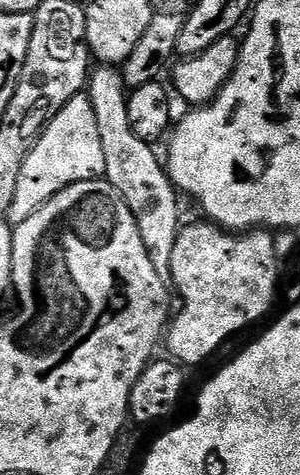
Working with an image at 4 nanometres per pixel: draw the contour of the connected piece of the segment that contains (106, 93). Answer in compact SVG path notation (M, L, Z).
M99 65L92 68L85 86L85 96L93 103L93 115L97 118L97 132L101 135L101 147L105 147L105 179L125 199L129 211L133 211L133 219L137 223L137 231L141 231L141 243L145 243L145 251L149 251L149 260L157 271L157 275L170 278L173 263L173 243L177 243L177 235L181 228L179 221L179 200L171 176L167 174L164 162L154 153L152 142L137 139L133 135L133 126L129 124L129 107L127 106L128 88L123 83L123 74L118 68Z

